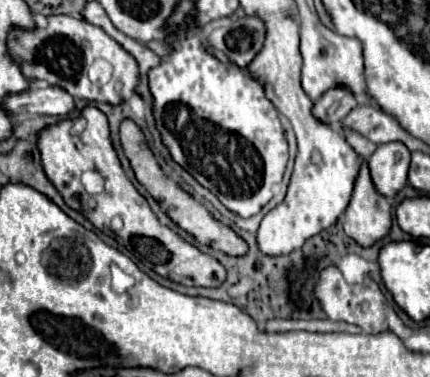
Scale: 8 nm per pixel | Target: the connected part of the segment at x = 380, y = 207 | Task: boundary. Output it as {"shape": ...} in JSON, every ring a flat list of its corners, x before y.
{"shape":[[362,161,350,205,344,213,344,233,360,247,372,247,380,239,388,237,390,229,392,207,388,199,376,191,368,173,368,165]]}

